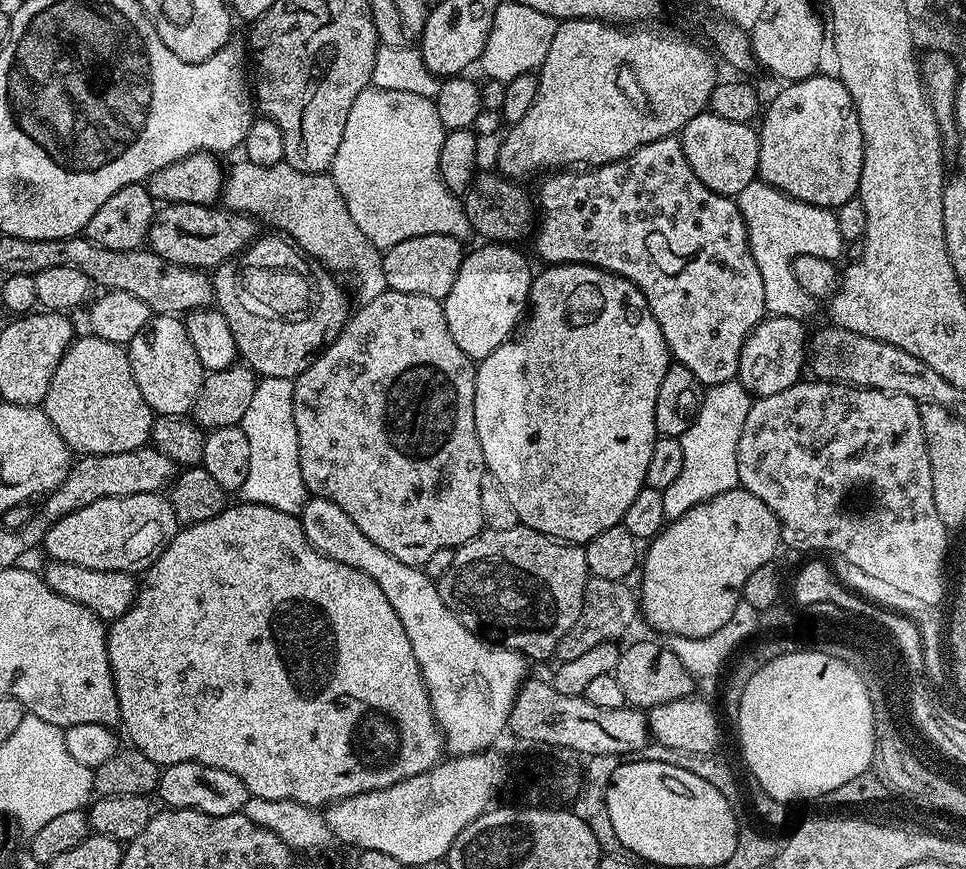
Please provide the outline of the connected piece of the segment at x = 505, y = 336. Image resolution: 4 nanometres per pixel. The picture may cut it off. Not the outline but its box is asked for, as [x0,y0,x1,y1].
[442,242,534,362]

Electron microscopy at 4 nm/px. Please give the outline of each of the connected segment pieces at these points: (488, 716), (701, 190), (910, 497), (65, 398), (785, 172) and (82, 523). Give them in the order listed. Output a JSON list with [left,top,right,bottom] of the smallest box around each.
[[298,496,529,756],[534,136,766,386],[738,378,950,605],[42,334,154,456],[758,74,864,210],[42,492,178,574]]

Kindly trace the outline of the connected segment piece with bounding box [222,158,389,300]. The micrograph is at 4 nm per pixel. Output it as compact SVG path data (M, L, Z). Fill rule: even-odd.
M237 160L232 169L227 169L224 178L222 204L227 211L242 212L261 221L269 220L274 227L281 228L276 230L303 255L323 264L333 273L357 272L364 276L364 300L373 300L378 294L389 291L382 270L384 258L381 249L372 245L362 230L358 230L331 175L294 170L294 166L283 162L274 166L254 166L249 160Z

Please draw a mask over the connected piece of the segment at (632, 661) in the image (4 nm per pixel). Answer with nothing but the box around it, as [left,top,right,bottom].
[614,640,694,710]

